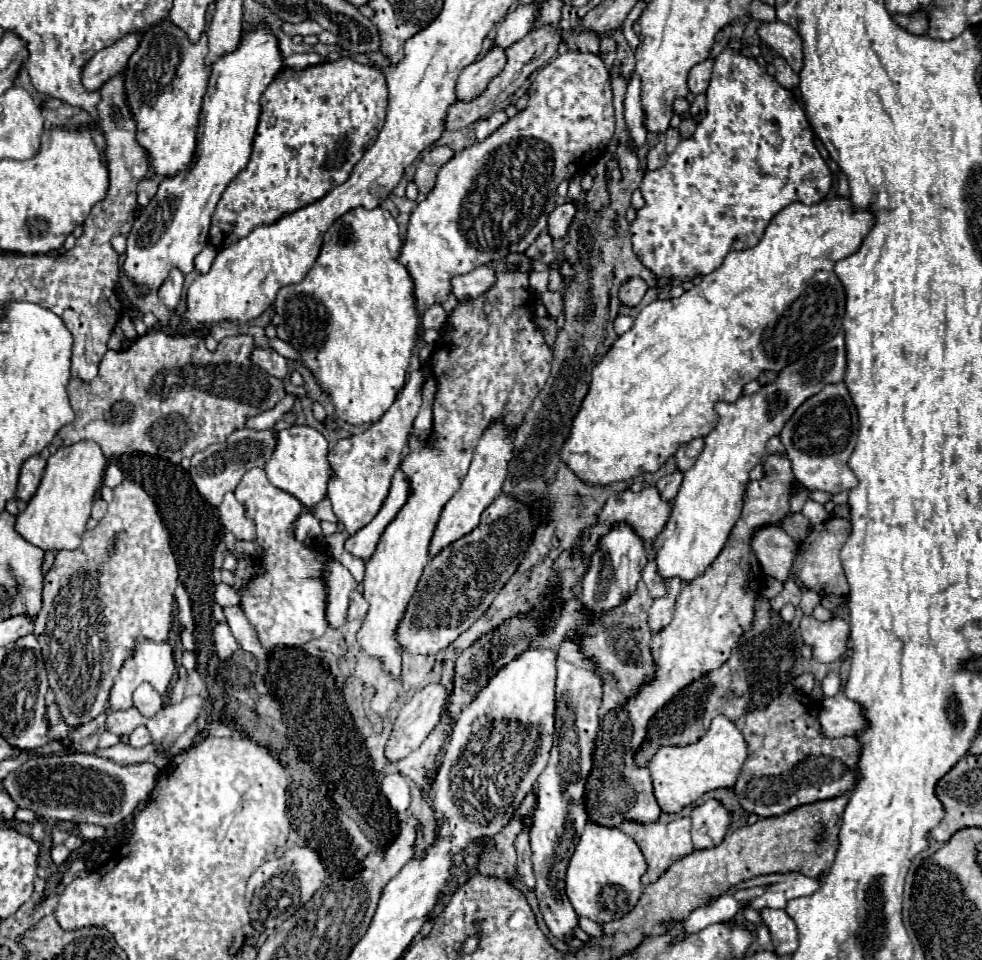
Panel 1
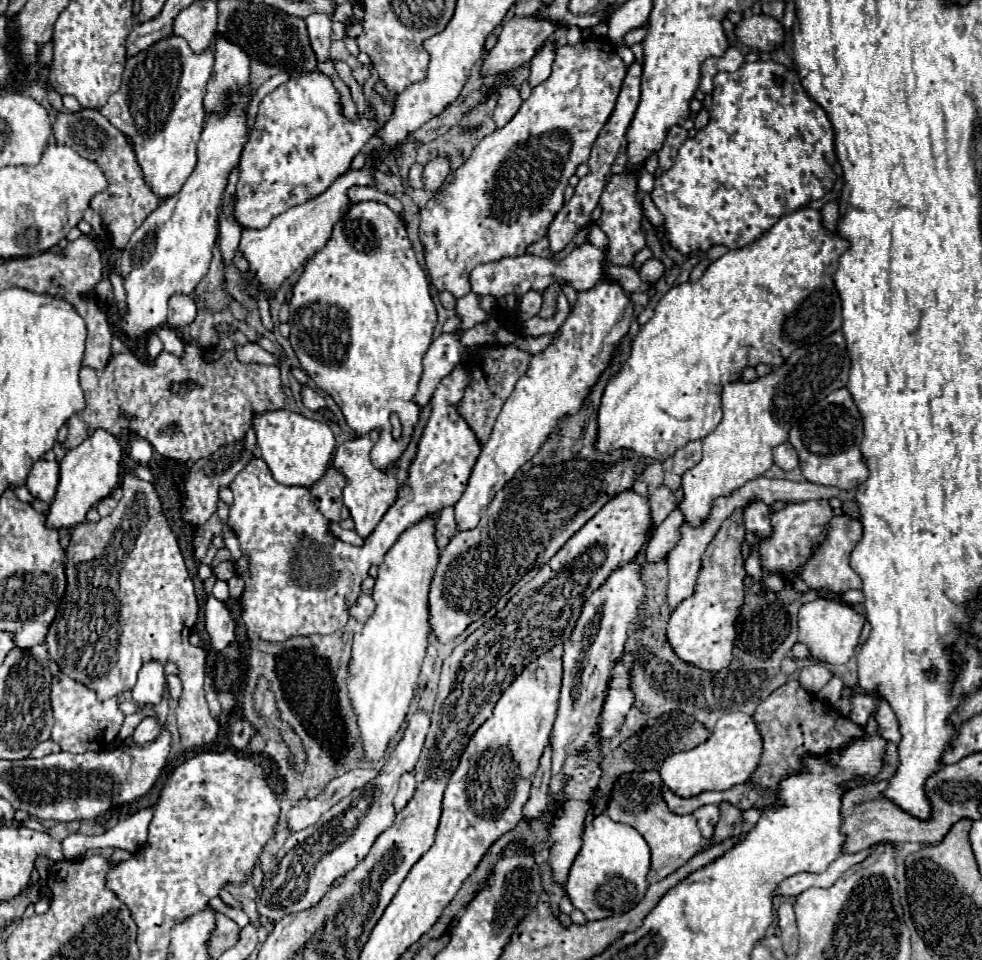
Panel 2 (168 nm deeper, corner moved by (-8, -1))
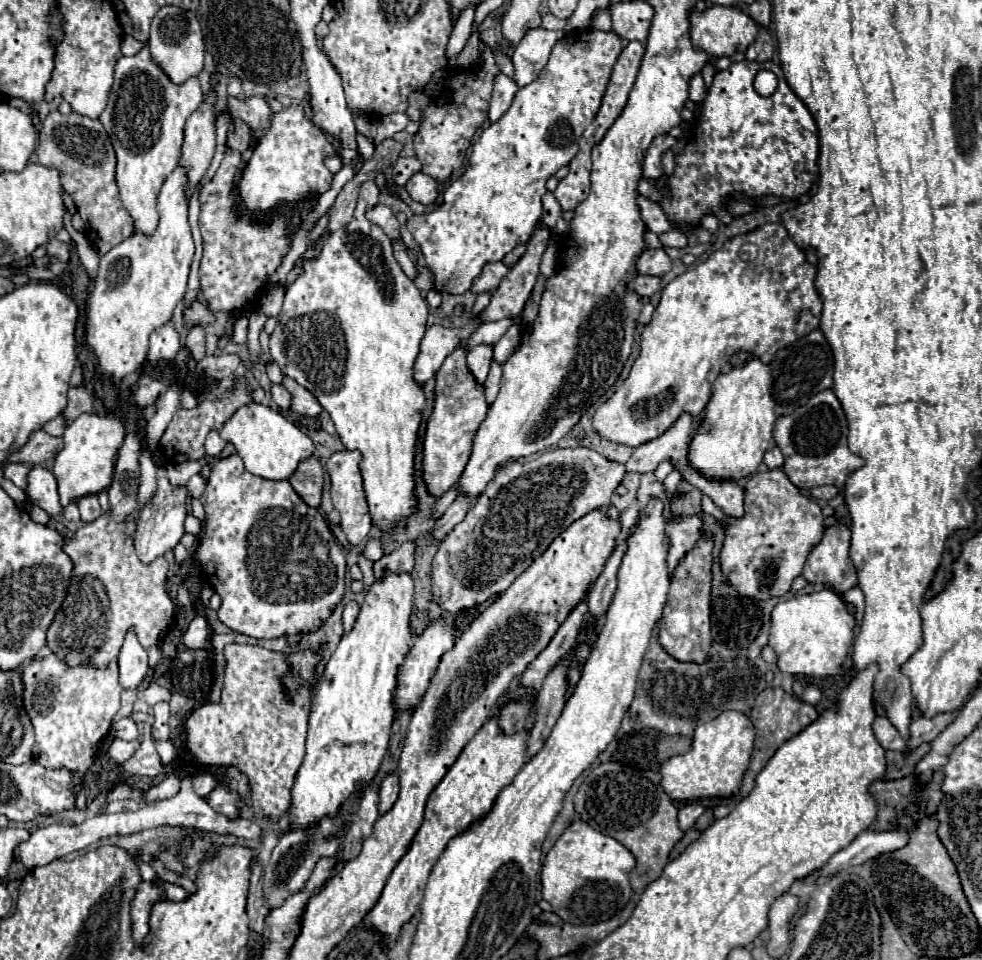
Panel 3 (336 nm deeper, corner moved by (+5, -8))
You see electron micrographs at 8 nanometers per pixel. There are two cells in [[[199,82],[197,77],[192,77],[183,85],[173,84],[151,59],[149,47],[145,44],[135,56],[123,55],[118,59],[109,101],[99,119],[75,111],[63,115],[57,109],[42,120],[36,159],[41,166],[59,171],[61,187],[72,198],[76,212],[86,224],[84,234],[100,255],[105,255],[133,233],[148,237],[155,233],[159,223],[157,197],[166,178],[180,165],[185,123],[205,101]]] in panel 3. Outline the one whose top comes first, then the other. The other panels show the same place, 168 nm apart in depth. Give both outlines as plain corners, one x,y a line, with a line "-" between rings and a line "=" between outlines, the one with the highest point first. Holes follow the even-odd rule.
146,44
135,56
124,56
118,59
114,68
109,101
99,120
107,131
116,153
116,184
119,189
121,204
133,218
134,233
150,237
155,233
159,223
157,197
163,183
173,170
180,165
184,142
184,128
191,113
205,101
197,77
188,78
183,85
173,84
162,68
151,59
=
53,110
47,115
39,130
36,159
41,166
59,171
61,187
69,194
76,206
76,212
86,224
85,236
97,253
105,255
113,246
121,244
134,233
133,218
121,204
119,189
116,184
116,153
107,131
99,119
94,119
78,112
63,115
59,110

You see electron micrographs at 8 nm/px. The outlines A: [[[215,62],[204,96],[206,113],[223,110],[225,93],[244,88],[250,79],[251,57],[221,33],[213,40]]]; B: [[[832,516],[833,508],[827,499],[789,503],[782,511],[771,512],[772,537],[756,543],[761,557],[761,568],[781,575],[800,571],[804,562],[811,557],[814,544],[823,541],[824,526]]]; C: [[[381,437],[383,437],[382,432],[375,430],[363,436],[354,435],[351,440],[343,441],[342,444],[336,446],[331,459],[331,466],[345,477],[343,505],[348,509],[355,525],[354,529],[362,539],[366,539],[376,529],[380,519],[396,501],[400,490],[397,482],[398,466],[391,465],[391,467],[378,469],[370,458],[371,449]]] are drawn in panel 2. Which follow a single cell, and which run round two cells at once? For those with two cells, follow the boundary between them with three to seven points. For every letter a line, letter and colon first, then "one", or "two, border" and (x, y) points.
A: one
B: one
C: one

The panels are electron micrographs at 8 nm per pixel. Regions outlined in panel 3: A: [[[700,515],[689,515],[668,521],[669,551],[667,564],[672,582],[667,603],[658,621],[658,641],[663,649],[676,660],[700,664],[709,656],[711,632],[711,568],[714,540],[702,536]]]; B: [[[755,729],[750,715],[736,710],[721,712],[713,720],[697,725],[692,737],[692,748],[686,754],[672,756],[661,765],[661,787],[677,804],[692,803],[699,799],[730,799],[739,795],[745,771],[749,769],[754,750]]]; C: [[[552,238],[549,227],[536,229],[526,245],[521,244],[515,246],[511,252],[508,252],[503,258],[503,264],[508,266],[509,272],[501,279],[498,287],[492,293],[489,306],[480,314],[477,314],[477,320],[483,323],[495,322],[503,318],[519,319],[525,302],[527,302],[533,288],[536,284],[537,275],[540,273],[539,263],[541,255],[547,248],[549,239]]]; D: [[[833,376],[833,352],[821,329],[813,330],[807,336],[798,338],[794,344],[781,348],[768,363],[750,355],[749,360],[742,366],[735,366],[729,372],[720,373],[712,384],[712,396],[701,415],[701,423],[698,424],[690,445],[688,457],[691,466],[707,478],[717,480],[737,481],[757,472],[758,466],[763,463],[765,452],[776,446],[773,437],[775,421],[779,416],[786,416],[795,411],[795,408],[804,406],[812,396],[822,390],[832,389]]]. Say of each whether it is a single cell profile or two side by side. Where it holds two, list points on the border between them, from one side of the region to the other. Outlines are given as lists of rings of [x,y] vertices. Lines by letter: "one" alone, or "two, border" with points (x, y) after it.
A: two, border (702, 537), (676, 564), (672, 574)
B: one
C: two, border (526, 245), (524, 254), (509, 268)
D: one

